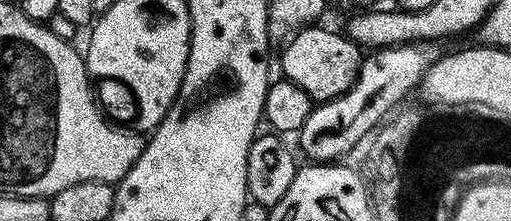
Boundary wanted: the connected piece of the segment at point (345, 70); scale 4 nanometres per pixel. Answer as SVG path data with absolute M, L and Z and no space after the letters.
M314 25L305 27L292 39L284 44L285 47L281 51L281 71L286 80L295 85L299 85L299 89L303 89L303 93L310 95L317 103L326 103L328 99L334 99L347 93L357 81L357 74L361 69L361 61L363 58L362 48L358 47L348 34L337 31L328 31L322 25Z

